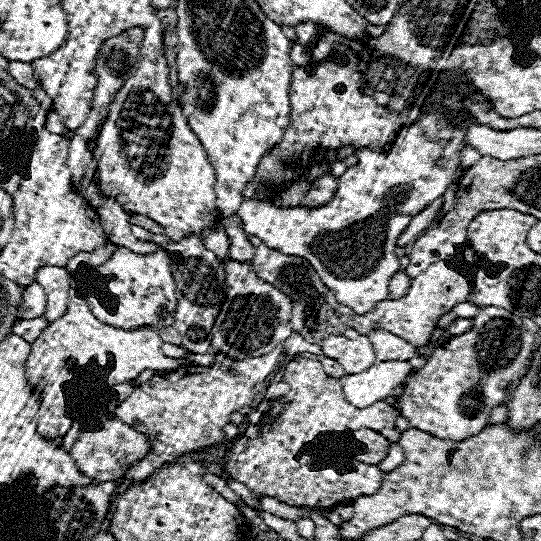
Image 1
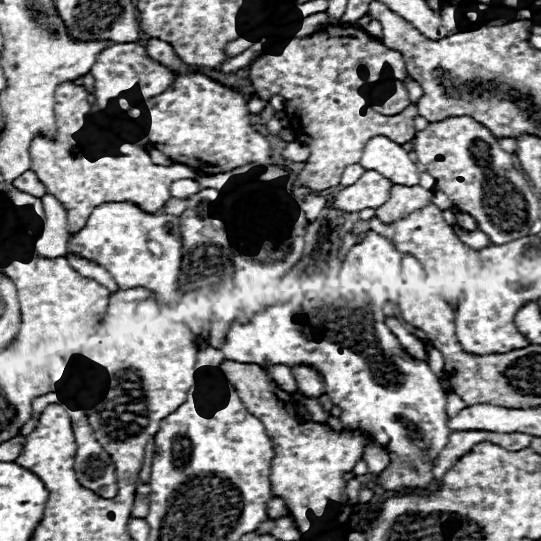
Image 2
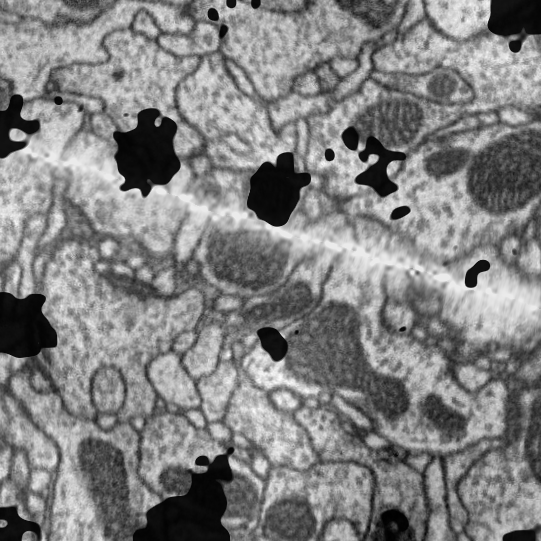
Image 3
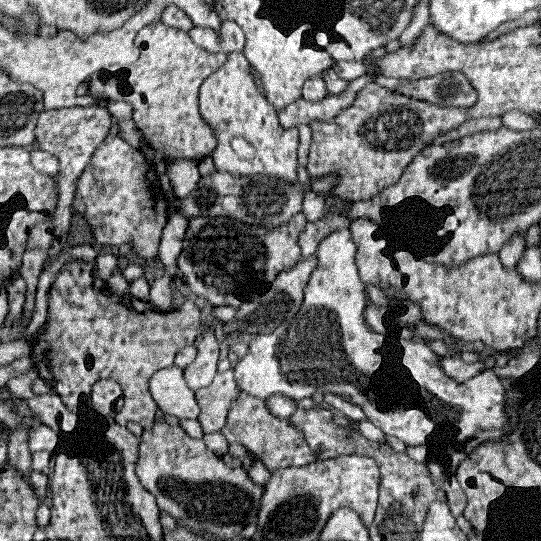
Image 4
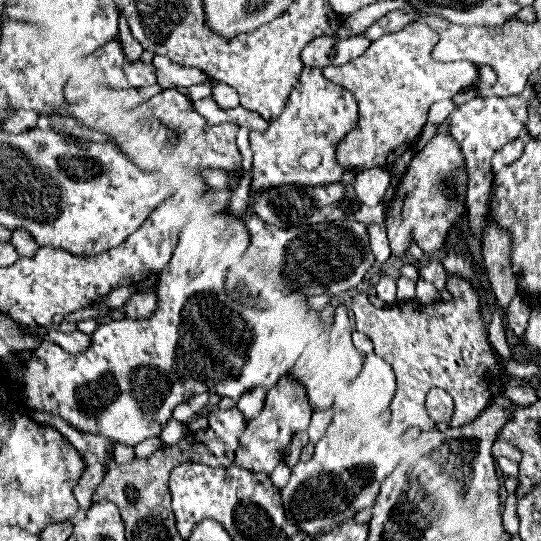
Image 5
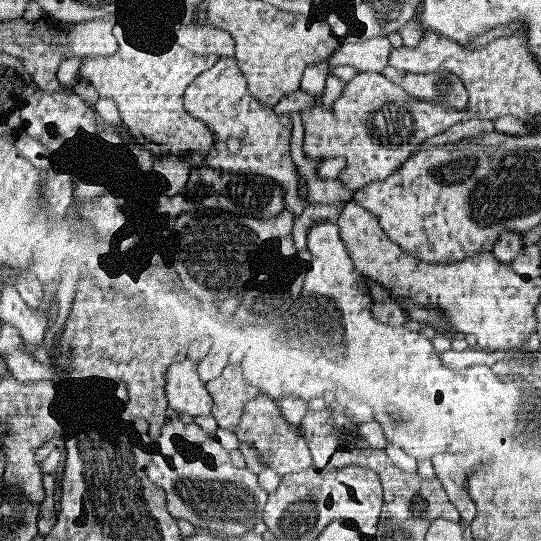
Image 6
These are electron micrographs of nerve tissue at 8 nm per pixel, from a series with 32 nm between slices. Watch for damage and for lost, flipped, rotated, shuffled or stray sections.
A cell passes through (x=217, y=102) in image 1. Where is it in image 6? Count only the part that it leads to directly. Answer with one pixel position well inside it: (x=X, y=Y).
(x=449, y=203)

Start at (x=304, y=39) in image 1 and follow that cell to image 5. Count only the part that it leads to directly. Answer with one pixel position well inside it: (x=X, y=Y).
(x=4, y=254)

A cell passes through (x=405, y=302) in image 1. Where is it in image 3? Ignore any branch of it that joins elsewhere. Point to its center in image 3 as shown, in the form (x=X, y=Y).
(x=276, y=432)

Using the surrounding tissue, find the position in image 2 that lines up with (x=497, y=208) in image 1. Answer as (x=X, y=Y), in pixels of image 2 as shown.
(x=486, y=353)

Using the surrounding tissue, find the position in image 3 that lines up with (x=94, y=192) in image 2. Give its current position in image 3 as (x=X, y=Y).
(x=162, y=86)

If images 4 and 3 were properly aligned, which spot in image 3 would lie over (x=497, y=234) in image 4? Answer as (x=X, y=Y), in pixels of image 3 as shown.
(x=499, y=223)

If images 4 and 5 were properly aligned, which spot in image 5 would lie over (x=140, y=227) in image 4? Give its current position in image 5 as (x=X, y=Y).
(x=406, y=233)

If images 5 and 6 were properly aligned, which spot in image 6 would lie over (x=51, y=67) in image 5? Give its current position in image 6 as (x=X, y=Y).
(x=483, y=77)

